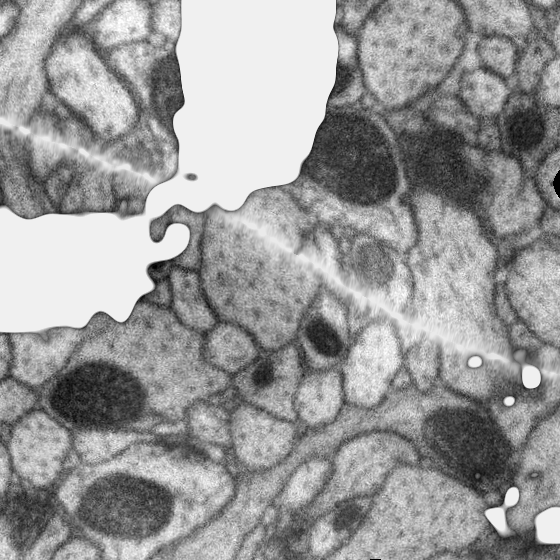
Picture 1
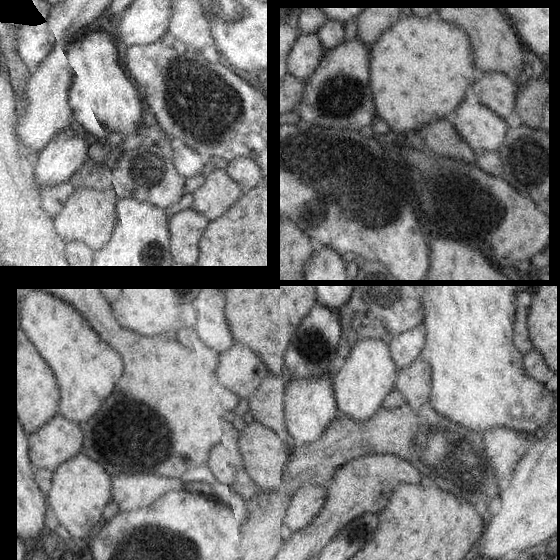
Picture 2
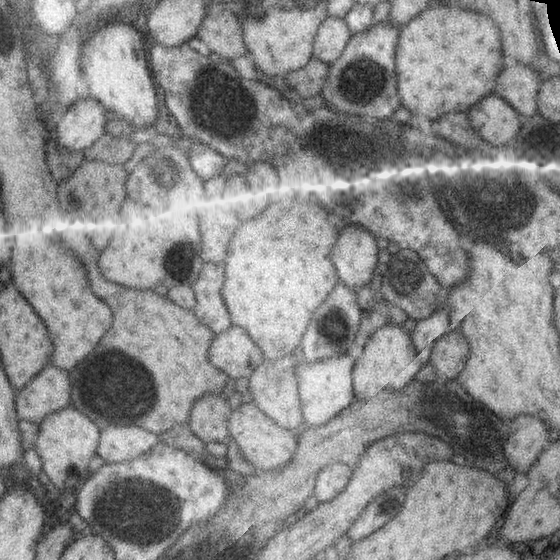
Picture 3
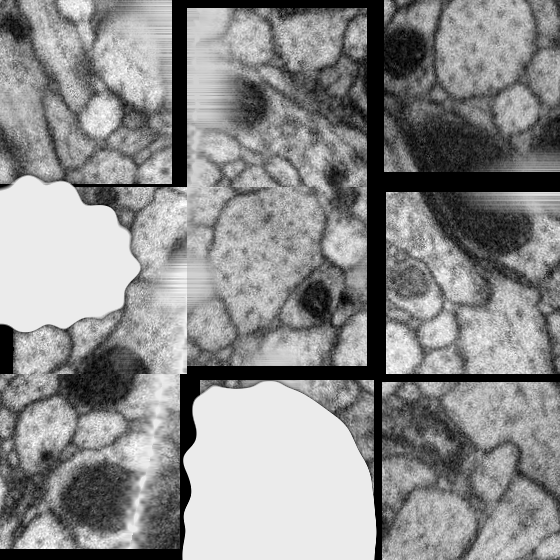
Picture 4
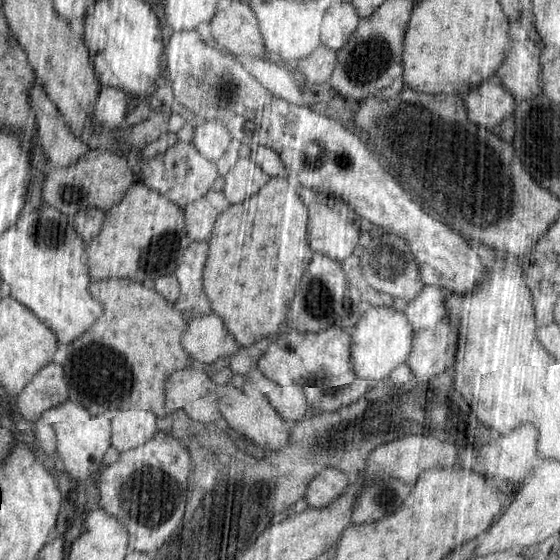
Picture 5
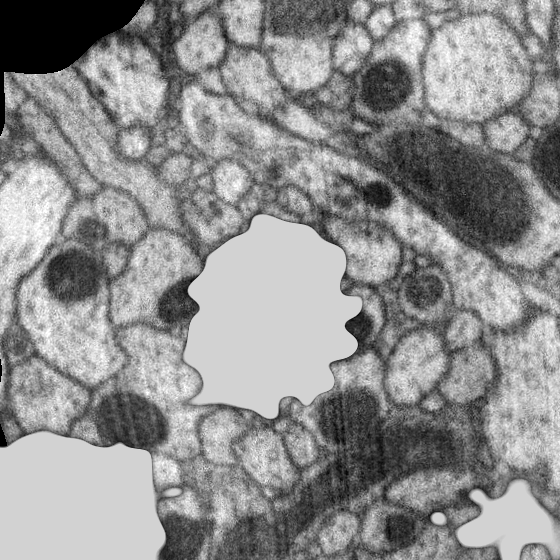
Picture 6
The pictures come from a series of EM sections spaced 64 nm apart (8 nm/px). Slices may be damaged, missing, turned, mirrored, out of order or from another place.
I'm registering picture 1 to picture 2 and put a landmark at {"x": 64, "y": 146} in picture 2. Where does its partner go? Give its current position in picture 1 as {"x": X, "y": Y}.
{"x": 46, "y": 119}

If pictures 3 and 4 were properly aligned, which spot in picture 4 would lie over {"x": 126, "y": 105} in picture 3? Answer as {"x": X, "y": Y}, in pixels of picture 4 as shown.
{"x": 137, "y": 105}

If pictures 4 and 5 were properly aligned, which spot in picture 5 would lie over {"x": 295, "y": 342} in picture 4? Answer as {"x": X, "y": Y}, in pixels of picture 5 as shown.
{"x": 305, "y": 355}

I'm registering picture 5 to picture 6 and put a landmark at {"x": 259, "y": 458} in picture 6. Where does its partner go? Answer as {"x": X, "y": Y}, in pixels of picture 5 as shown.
{"x": 238, "y": 413}

